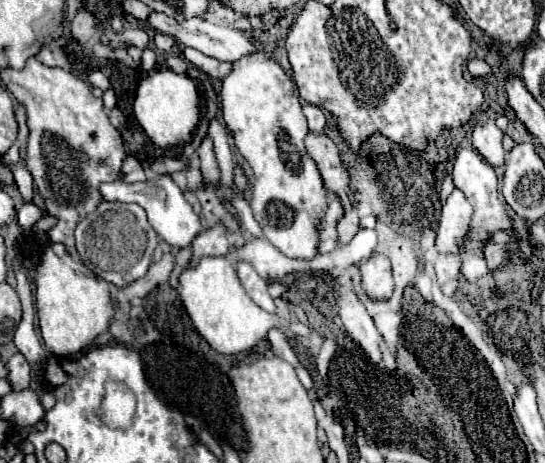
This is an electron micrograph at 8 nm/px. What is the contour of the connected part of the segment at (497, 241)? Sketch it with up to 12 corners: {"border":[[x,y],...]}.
{"border":[[500,231],[486,245],[490,271],[506,255],[508,233]]}

